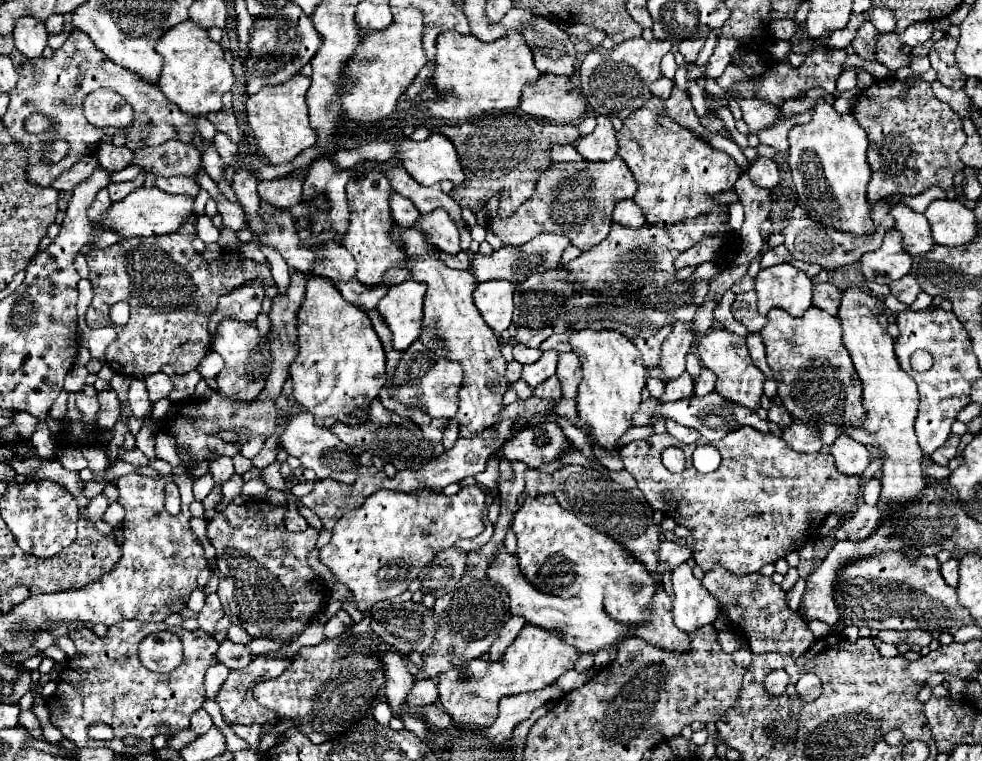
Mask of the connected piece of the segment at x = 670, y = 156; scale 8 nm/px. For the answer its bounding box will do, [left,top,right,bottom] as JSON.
[617,96,741,228]

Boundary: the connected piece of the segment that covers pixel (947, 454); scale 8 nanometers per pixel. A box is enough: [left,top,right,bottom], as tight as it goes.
[931,434,961,466]

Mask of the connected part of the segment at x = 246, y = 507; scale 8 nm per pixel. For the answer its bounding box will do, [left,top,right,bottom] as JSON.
[207,500,329,642]

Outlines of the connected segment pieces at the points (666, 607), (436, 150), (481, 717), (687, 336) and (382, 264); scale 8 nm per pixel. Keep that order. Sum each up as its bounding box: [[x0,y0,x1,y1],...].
[[633,582,691,652],[395,132,465,186],[437,624,579,726],[659,320,697,380],[341,172,405,286]]

